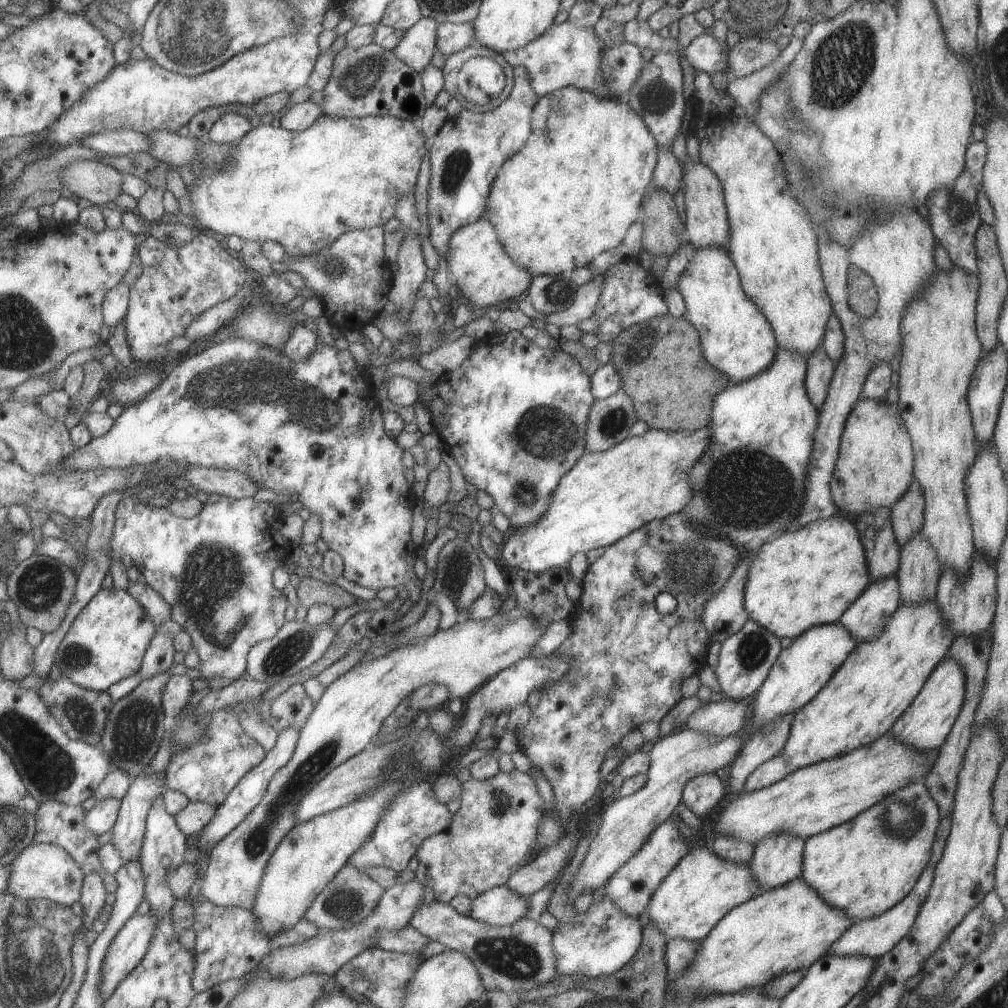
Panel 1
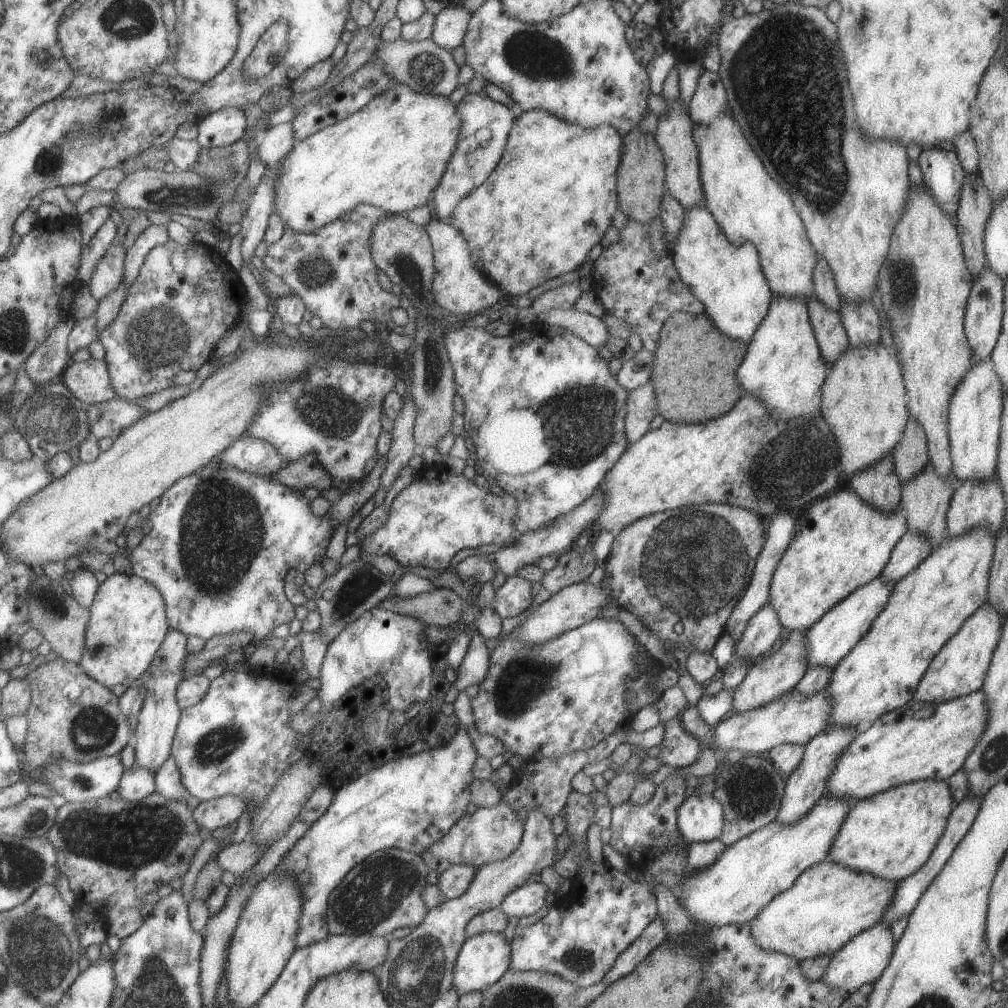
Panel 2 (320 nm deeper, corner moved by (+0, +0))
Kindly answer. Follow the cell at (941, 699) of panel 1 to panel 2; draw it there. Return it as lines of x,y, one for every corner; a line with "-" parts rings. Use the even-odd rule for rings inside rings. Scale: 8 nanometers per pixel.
985,602
976,611
973,611
973,614
961,623
957,632
954,632
953,636
945,641
941,650
931,659
927,670
917,683
912,700
937,704
981,689
1003,623
1004,616
991,603

